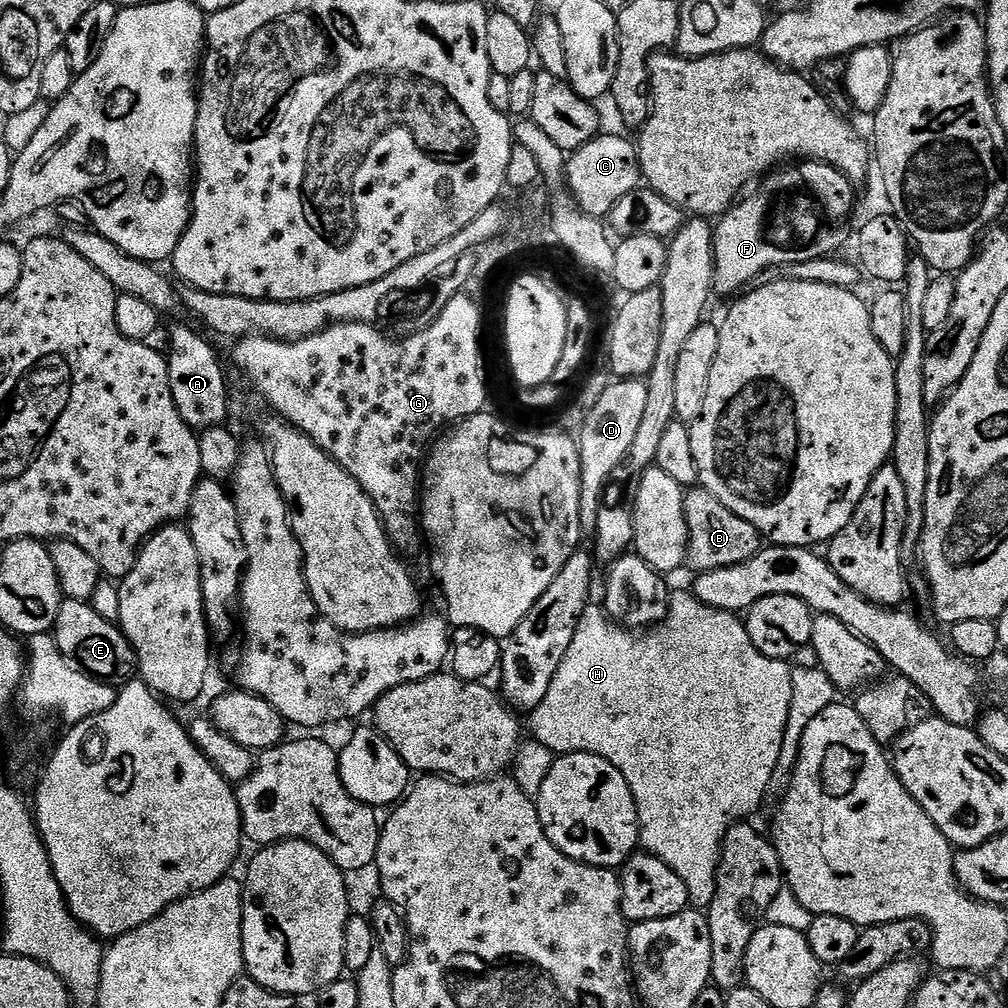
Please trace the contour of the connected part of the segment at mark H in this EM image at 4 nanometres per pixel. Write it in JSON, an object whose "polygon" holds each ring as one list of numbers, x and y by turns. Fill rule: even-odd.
{"polygon":[[673,591,668,606,668,619,640,635,617,624,599,603,592,602,584,609,578,630,574,630,574,642,570,642,570,650,566,650,566,658,562,658,562,666,558,666,558,674,554,674,554,682,550,682,550,690,546,690,546,698,542,698,538,707,531,709,530,736,561,756,579,752,594,754,598,758,606,758,610,766,617,768,622,778,626,778,636,803,636,819,640,821,640,844,643,851,666,862,666,866,670,866,670,870,674,870,674,874,686,882,688,902,693,909,707,910,716,893,716,870,725,834,741,818,748,818,751,812,759,810,760,803,776,776,787,719,790,717,792,671,785,661,771,660,756,649,754,642,750,642,747,623,737,613,706,606,691,591]]}

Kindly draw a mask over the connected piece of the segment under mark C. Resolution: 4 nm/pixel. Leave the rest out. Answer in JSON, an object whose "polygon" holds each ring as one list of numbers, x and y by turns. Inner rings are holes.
{"polygon":[[601,134,586,142,566,160,566,185,571,199,575,200,583,212,597,218,607,217,626,198,626,194,641,187,640,156,636,144,624,136]]}

